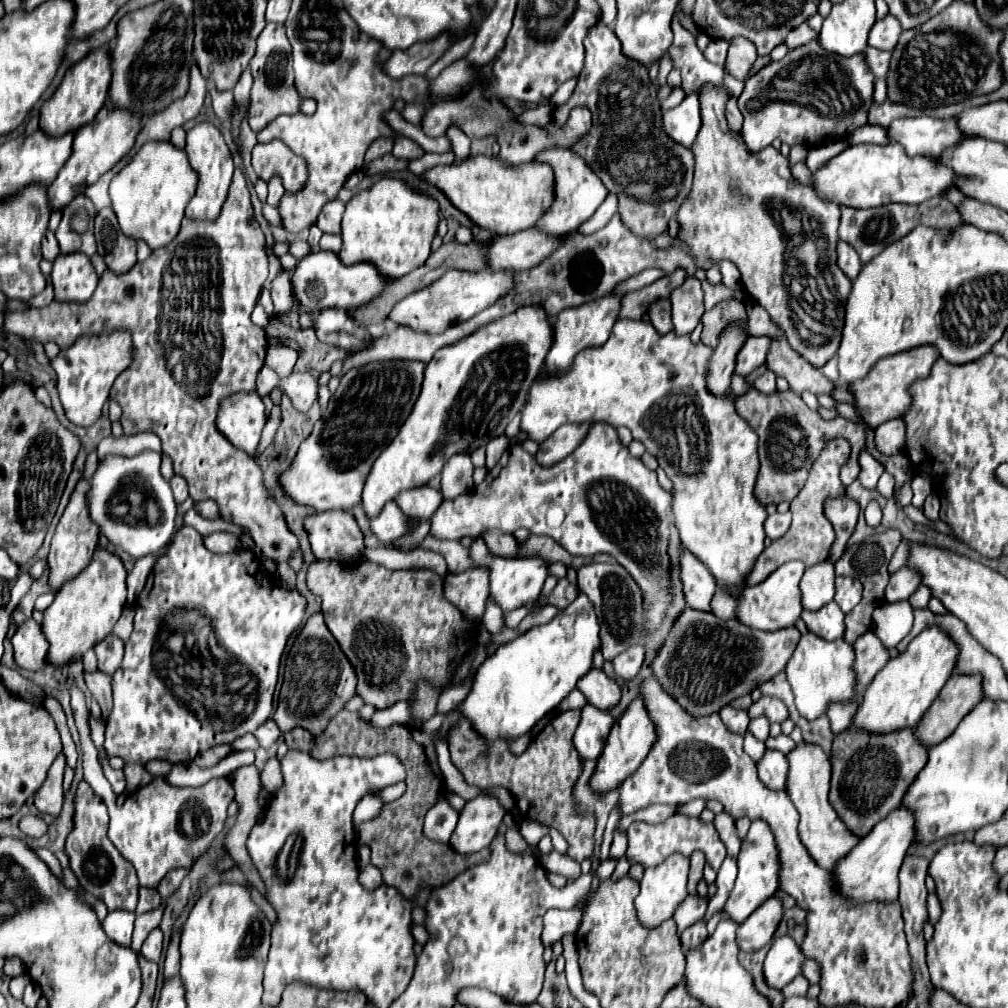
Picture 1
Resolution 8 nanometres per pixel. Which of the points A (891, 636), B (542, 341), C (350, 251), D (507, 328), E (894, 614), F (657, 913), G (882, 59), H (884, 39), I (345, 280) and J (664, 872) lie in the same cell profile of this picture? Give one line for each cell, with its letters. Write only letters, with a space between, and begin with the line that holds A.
A E
B D
C
F J
G
H
I

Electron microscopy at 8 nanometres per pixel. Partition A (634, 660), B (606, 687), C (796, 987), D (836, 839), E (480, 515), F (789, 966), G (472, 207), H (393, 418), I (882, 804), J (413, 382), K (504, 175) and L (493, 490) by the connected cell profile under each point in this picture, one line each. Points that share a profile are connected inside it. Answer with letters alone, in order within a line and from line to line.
A
B
C
D
E L
F
G K
H J
I

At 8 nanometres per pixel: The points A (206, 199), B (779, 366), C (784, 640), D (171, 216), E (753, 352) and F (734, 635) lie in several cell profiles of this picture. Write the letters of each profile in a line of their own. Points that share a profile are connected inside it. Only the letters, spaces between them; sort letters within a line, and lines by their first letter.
A
B
C F
D
E

